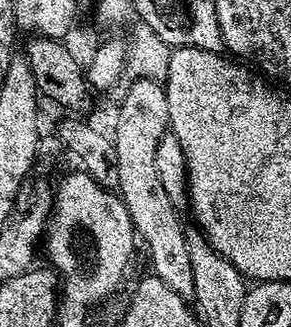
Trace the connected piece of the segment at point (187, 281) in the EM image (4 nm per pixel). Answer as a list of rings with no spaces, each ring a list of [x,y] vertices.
[[[138,78],[132,83],[121,111],[117,114],[115,133],[115,186],[133,220],[133,228],[149,249],[149,262],[153,265],[152,277],[163,280],[169,288],[175,288],[179,296],[193,298],[191,255],[187,252],[186,227],[181,226],[178,207],[171,204],[171,196],[159,180],[156,156],[159,142],[171,130],[171,104],[167,100],[164,85],[155,78]]]

